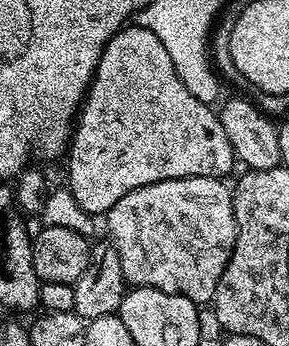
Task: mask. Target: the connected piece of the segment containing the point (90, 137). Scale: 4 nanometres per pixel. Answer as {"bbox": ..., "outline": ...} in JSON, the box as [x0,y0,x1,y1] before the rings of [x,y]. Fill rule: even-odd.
{"bbox":[68,25,236,217],"outline":[[[137,25],[123,26],[102,50],[98,67],[94,71],[94,82],[86,93],[68,144],[68,188],[80,208],[93,217],[102,217],[112,209],[112,205],[116,205],[116,201],[120,201],[120,197],[124,197],[124,193],[132,193],[132,189],[140,189],[156,181],[226,177],[236,167],[236,156],[228,141],[228,133],[224,133],[221,118],[210,111],[213,110],[192,97],[184,81],[180,81],[172,65],[172,57],[168,57],[168,49],[164,49],[156,33]]]}

